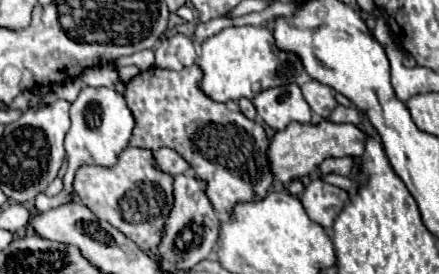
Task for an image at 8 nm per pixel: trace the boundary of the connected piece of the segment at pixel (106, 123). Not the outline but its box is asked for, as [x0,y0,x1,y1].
[36,86,134,210]

